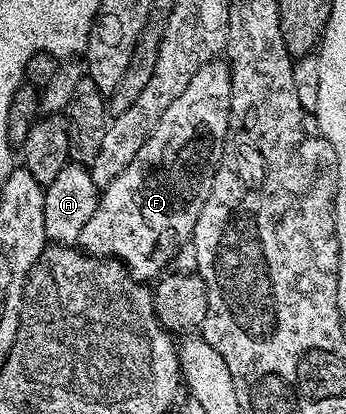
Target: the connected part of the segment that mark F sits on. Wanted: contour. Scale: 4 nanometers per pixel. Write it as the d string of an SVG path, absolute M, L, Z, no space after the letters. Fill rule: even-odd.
M223 59L211 60L196 71L186 90L166 106L162 118L158 118L138 154L134 154L130 166L126 166L126 170L122 170L122 174L101 191L94 218L86 222L78 241L83 251L90 256L119 260L141 282L155 281L169 267L177 249L191 241L198 214L202 214L202 206L210 194L214 174L224 153L224 139L228 136L231 93L232 69Z

